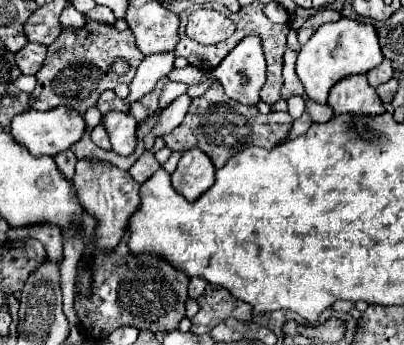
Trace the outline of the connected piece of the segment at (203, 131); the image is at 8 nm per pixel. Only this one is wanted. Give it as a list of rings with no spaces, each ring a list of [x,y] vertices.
[[[215,81],[201,97],[195,97],[191,101],[185,121],[163,139],[171,151],[179,151],[179,153],[199,147],[203,153],[209,155],[215,169],[219,169],[227,163],[229,157],[243,151],[245,147],[257,145],[257,147],[273,149],[287,137],[291,125],[293,125],[293,119],[289,113],[261,115],[257,107],[247,107],[247,105],[241,105],[239,101],[229,99],[221,89],[221,83]]]

